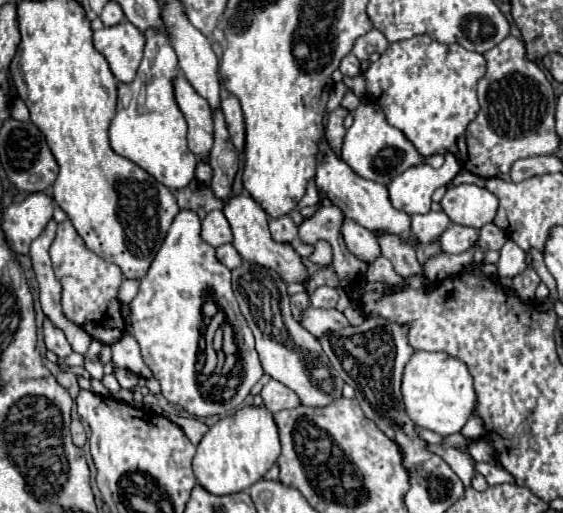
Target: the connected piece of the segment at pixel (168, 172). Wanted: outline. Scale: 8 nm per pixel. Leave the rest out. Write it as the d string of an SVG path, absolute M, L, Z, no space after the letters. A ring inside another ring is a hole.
M145 31L145 53L137 77L129 85L119 85L117 115L111 121L111 149L145 169L169 189L187 187L195 177L197 157L187 147L187 123L173 97L173 77L177 75L177 55L163 31Z

